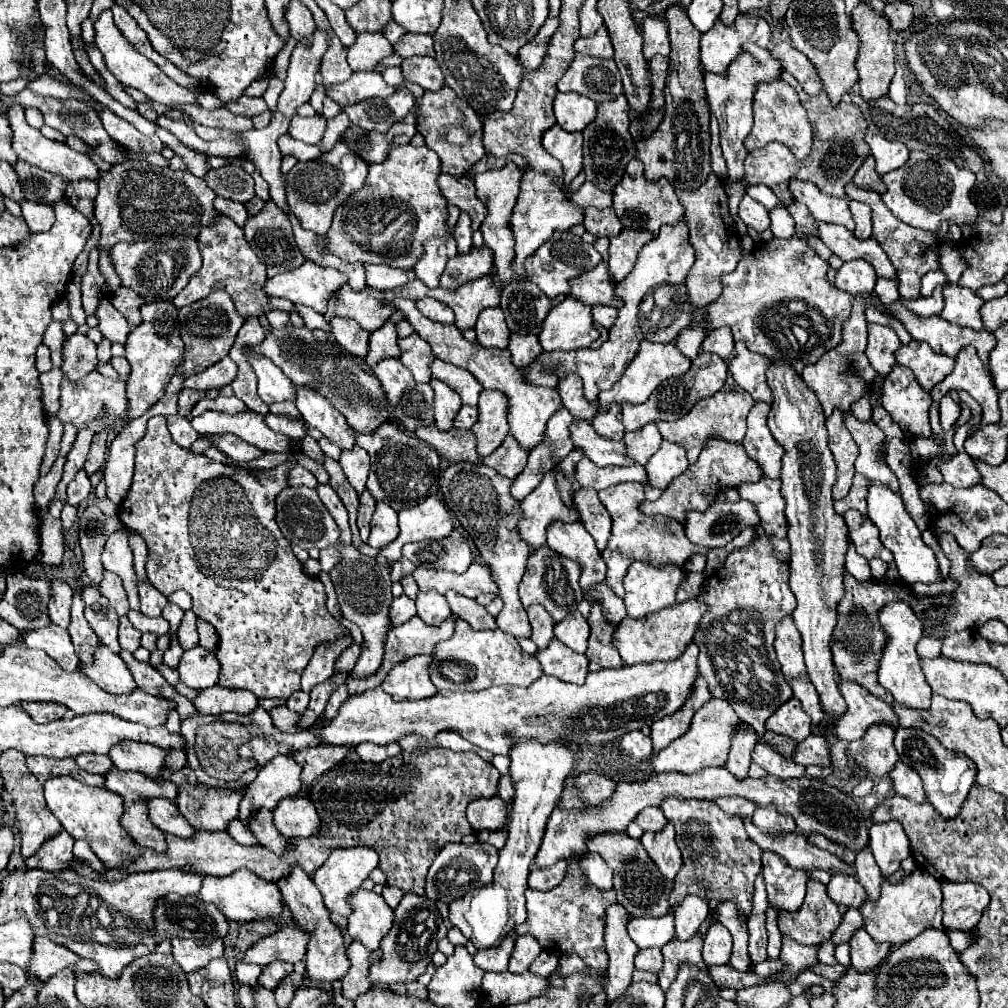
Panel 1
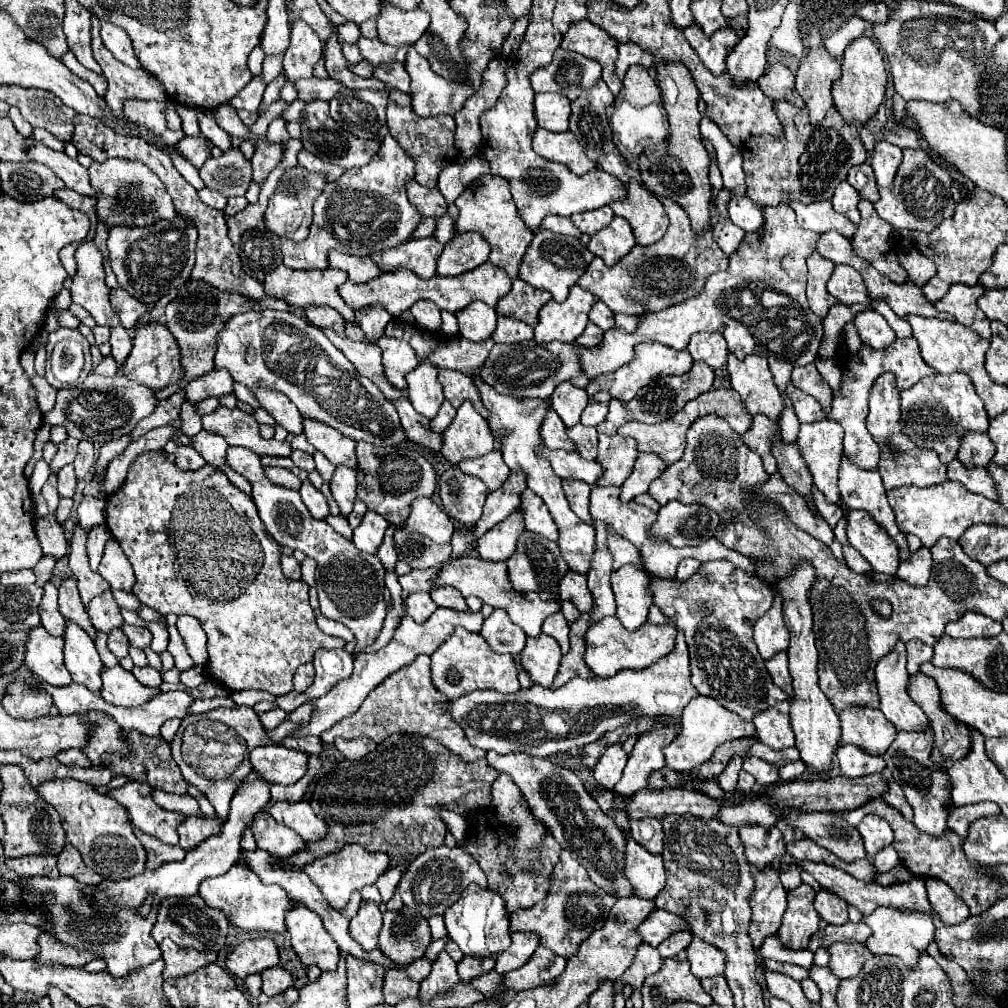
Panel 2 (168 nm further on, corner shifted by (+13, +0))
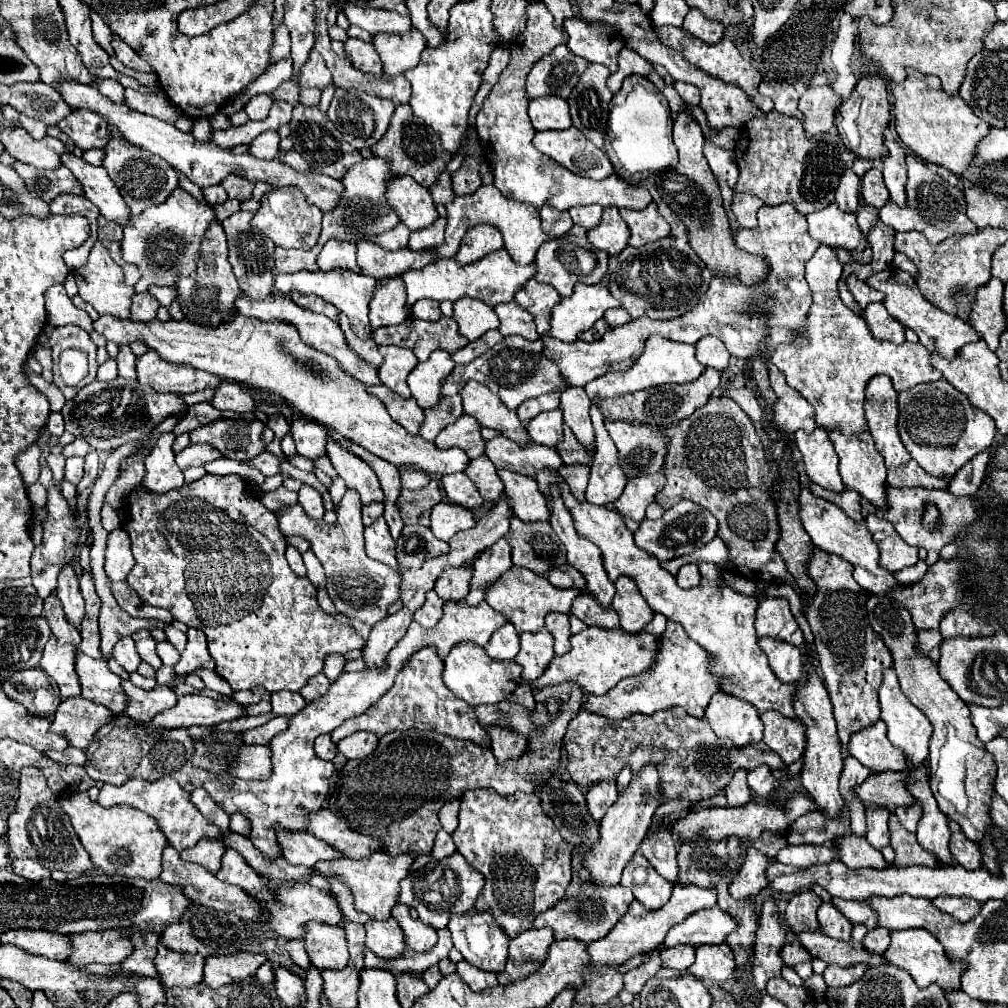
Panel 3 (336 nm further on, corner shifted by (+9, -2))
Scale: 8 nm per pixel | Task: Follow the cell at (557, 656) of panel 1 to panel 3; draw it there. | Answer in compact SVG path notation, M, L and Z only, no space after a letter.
M541 629L537 633L521 633L521 651L515 661L523 667L523 681L535 683L553 657L553 635L549 631Z

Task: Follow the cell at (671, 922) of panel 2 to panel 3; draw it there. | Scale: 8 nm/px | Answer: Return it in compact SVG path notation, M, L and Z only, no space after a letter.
M719 907L695 911L683 923L673 925L667 931L663 947L675 947L679 943L703 945L703 943L723 943L725 935L731 933L737 925L733 919L723 913Z

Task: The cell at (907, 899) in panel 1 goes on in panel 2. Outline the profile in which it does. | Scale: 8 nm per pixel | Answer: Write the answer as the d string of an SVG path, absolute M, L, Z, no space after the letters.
M881 907L869 917L865 917L863 921L873 929L873 935L867 939L867 949L873 955L895 955L909 969L917 967L919 955L927 949L927 945L933 941L933 935L935 935L935 925L931 921L931 915L927 913L907 913L907 911Z

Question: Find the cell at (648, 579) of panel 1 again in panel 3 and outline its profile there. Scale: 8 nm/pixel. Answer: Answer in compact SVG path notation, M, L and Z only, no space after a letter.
M621 575L615 583L617 593L613 597L613 609L621 617L621 627L627 633L639 633L645 629L645 625L653 619L651 607L647 607L643 595L639 593L635 581L627 575Z

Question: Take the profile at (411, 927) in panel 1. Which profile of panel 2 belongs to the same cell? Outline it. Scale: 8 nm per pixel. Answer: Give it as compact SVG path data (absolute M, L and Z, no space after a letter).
M415 909L387 911L383 915L383 929L379 935L379 949L391 957L399 967L413 963L425 955L431 943L431 929L425 917Z

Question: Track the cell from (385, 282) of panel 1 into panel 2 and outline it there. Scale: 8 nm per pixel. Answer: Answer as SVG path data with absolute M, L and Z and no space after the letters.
M329 251L327 263L331 267L347 271L349 279L353 283L365 283L365 281L381 275L381 269L377 269L377 265L369 257L357 257L357 255L345 255L345 253L337 253L337 251Z

